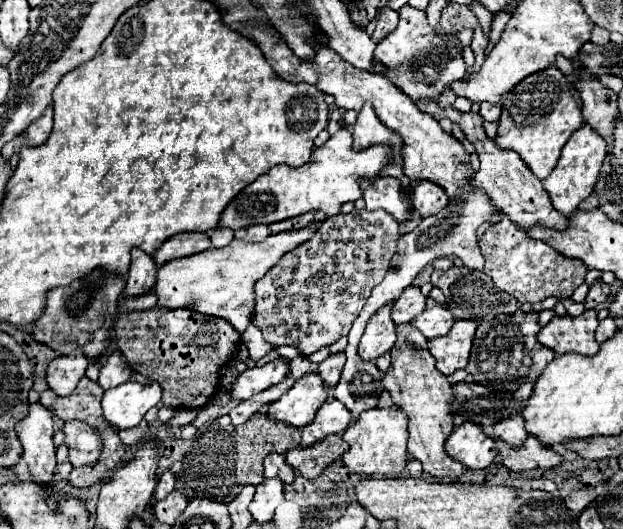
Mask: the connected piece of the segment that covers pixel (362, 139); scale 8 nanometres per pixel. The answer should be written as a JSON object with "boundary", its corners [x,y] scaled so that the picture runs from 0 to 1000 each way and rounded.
{"boundary":[[[584,198],[584,206],[575,214],[575,225],[565,240],[565,255],[568,255],[568,282],[581,285],[591,282],[597,274],[623,274],[626,278],[626,297],[613,331],[626,331],[636,335],[645,350],[645,357],[652,361],[652,376],[655,376],[655,357],[658,357],[658,338],[648,331],[647,301],[645,301],[645,263],[639,251],[629,251],[629,244],[623,244],[620,236],[610,233],[610,225],[604,221],[597,198]]]}

